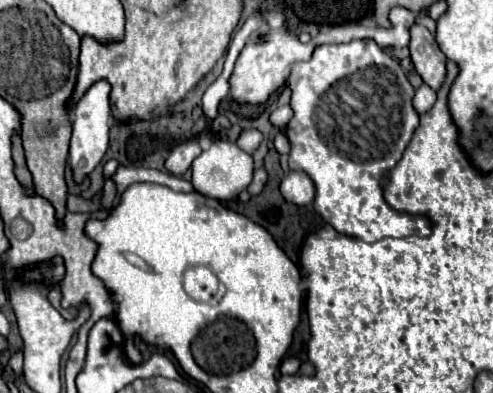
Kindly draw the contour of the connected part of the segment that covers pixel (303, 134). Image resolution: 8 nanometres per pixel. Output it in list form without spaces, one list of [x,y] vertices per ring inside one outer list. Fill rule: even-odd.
[[[366,38],[366,42],[352,40],[344,44],[326,44],[316,48],[312,60],[292,64],[288,84],[292,90],[290,106],[294,110],[294,118],[286,126],[286,138],[290,142],[290,170],[302,170],[314,182],[316,212],[338,232],[364,242],[376,242],[388,236],[402,238],[432,234],[432,222],[426,216],[396,212],[388,206],[380,188],[384,174],[398,164],[418,126],[418,114],[412,108],[414,88],[410,86],[404,70],[400,72],[398,60],[382,50],[372,38]]]

